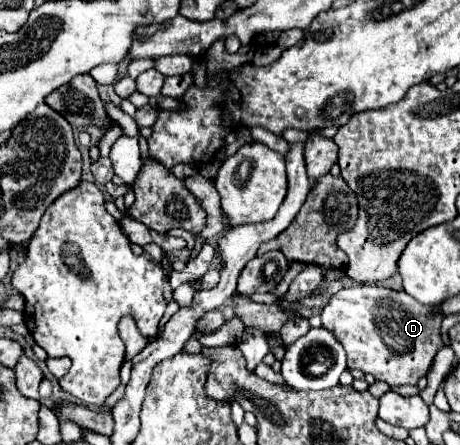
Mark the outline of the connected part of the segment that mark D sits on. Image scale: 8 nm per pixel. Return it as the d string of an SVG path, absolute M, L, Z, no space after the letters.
M361 285L341 289L325 305L321 319L327 329L333 329L343 341L347 353L347 367L361 369L389 387L415 385L427 375L435 353L441 349L439 315L431 315L433 307L421 305L405 291L391 291L377 285Z

